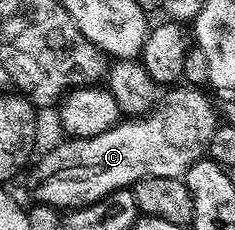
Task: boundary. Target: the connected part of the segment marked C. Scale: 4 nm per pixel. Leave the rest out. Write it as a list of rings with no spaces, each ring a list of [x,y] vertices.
[[[176,85],[171,88],[168,96],[161,98],[147,115],[128,117],[111,127],[106,133],[98,133],[98,137],[89,139],[65,138],[65,143],[57,145],[53,151],[44,155],[40,164],[35,164],[40,175],[52,175],[44,179],[33,189],[33,200],[57,209],[86,207],[98,202],[112,191],[131,188],[132,184],[146,177],[183,177],[200,159],[208,154],[208,146],[218,126],[216,107],[203,95],[199,86]]]

